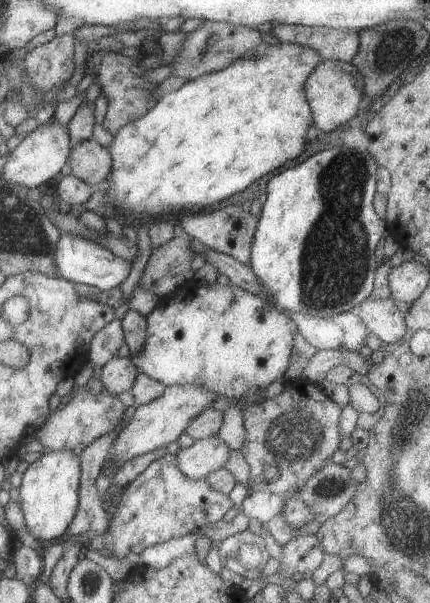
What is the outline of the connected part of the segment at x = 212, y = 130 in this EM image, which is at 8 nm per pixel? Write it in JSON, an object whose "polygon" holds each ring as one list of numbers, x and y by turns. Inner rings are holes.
{"polygon":[[263,42,261,54,258,57,241,57,232,62,227,68,219,72,212,72,186,82,180,89,171,91,162,96,162,99,154,106,149,114,137,119,130,125,124,126,115,136,110,144,114,163,111,176,108,180,109,189,107,190,108,200,115,206,119,216,124,217,141,217,143,220,147,216,159,216,165,212,183,212,191,208,205,208,213,206,215,202,221,202,233,194,242,193,253,182,263,178,265,174,273,172,287,160,297,158,307,144,307,134,309,128,312,128,311,107,308,105,307,96,304,94,305,81,308,80,312,70,320,64,322,58,320,54,311,47,281,42,268,44]]}

